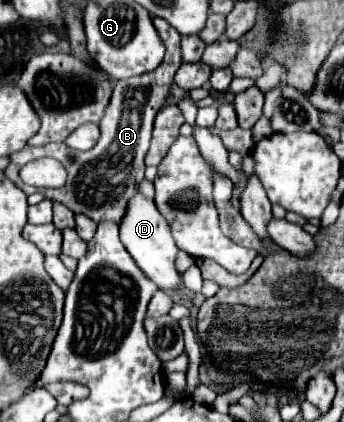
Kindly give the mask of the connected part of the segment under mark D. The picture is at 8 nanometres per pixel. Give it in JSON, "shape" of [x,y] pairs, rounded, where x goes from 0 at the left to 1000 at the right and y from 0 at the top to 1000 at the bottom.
{"shape":[[[392,457],[375,481],[369,481],[369,500],[346,528],[346,557],[352,571],[363,581],[363,590],[381,600],[381,609],[398,618],[398,628],[416,637],[416,647],[427,647],[427,656],[439,666],[456,671],[462,685],[503,685],[520,675],[520,642],[509,637],[509,604],[515,604],[515,581],[497,562],[497,543],[491,543],[491,524],[462,505],[462,495],[451,491],[451,476]]]}

